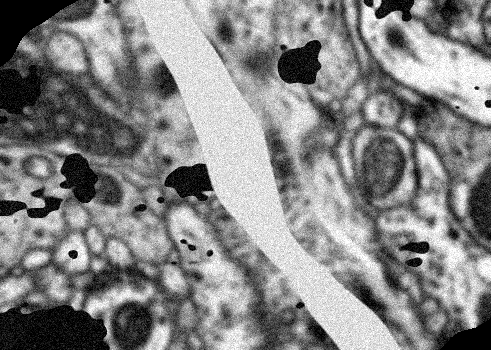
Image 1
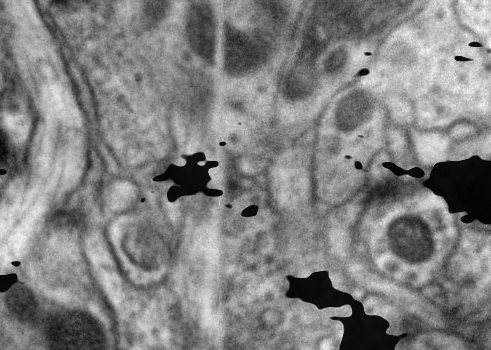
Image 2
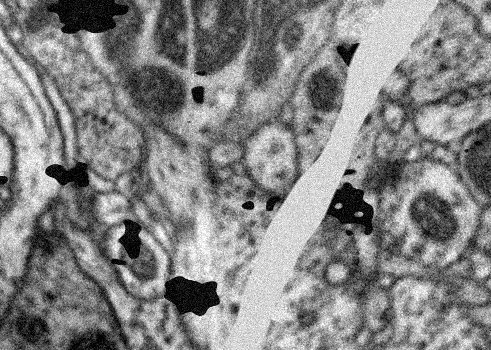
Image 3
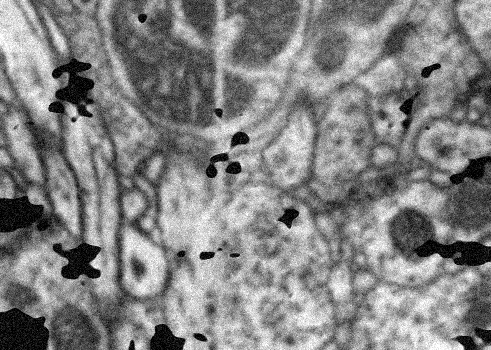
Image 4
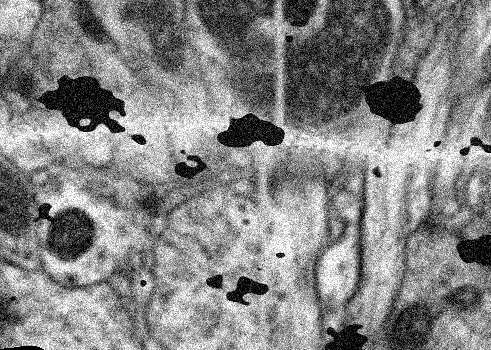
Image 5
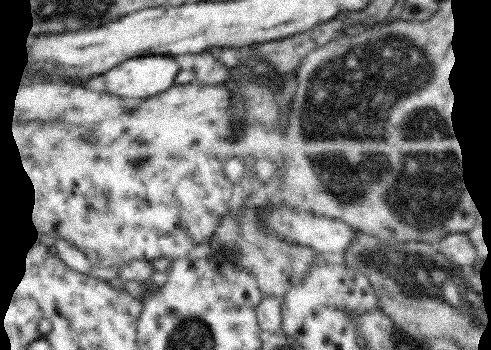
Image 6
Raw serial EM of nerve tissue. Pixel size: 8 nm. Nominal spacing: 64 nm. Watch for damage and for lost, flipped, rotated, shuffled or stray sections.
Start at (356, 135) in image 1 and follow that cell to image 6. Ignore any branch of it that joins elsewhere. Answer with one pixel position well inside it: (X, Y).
(144, 77)

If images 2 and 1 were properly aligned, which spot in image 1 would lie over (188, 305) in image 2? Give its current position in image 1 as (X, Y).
(380, 242)

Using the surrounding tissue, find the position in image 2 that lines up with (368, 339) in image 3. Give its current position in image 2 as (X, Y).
(331, 349)

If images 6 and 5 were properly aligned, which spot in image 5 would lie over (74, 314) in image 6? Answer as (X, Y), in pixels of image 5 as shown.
(100, 349)

